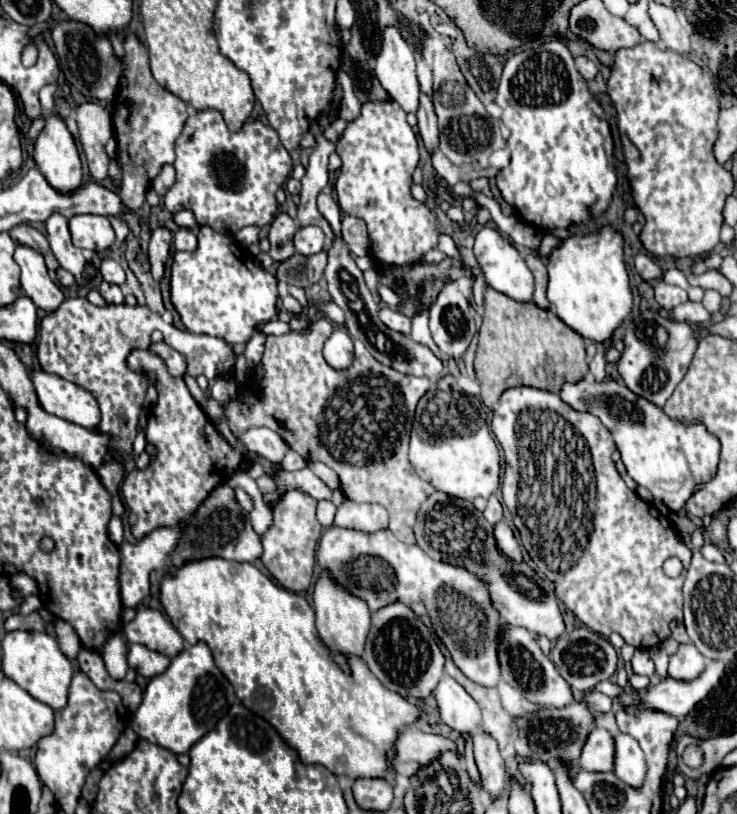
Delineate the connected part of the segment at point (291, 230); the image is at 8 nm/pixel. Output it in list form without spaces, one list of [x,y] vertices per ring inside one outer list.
[[[278,214],[270,226],[270,256],[276,262],[284,262],[295,253],[293,236],[298,230],[294,220],[287,214]]]

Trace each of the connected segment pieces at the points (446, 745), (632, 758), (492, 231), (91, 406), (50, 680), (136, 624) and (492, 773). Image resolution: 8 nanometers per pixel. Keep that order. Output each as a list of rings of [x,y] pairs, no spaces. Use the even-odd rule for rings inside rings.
[[[404,728],[396,742],[396,758],[392,766],[398,775],[414,776],[418,770],[438,760],[444,752],[458,752],[456,742],[440,734],[426,734],[414,728]]]
[[[614,734],[614,774],[630,786],[642,786],[646,774],[644,752],[628,734]]]
[[[484,226],[474,240],[474,256],[482,268],[482,274],[486,278],[486,284],[494,290],[518,300],[518,302],[530,302],[532,290],[534,290],[534,278],[528,270],[524,258],[518,254],[518,250],[506,240],[494,226]]]
[[[32,370],[30,378],[34,384],[36,396],[40,400],[40,406],[46,412],[56,414],[64,420],[70,420],[74,424],[80,424],[88,430],[96,428],[96,422],[100,422],[100,410],[92,394],[44,370]]]
[[[8,632],[2,640],[2,672],[12,678],[20,688],[24,688],[30,696],[48,704],[54,710],[62,710],[68,702],[68,688],[74,670],[70,660],[62,654],[58,640],[46,632]]]
[[[138,608],[134,620],[124,626],[124,634],[130,642],[144,644],[168,658],[174,658],[184,648],[184,640],[172,622],[152,608]]]
[[[478,732],[472,736],[472,746],[474,746],[476,766],[484,782],[484,790],[488,790],[490,796],[496,798],[496,794],[502,794],[506,790],[504,786],[506,766],[500,756],[498,742],[488,732]]]

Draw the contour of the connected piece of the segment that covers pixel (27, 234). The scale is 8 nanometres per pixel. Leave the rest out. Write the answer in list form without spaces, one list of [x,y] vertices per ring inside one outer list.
[[[18,224],[18,226],[14,226],[14,228],[10,230],[10,236],[12,236],[14,242],[20,242],[20,244],[24,244],[24,246],[32,246],[36,252],[40,252],[40,254],[44,256],[44,260],[46,260],[48,270],[58,270],[58,268],[60,268],[60,264],[56,262],[52,250],[50,250],[50,246],[48,246],[46,236],[44,236],[42,232],[38,232],[36,228],[32,228],[32,226],[28,226],[28,224]]]

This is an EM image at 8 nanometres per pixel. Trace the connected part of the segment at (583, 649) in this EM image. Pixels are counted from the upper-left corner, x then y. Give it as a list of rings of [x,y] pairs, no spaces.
[[[582,626],[582,628],[574,628],[568,636],[560,636],[560,642],[554,644],[554,648],[550,652],[550,658],[552,658],[558,674],[572,688],[576,688],[580,692],[590,692],[598,682],[608,680],[608,678],[614,676],[618,654],[606,638],[602,638],[596,632]]]

